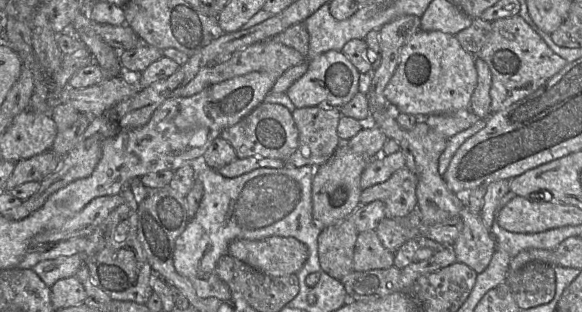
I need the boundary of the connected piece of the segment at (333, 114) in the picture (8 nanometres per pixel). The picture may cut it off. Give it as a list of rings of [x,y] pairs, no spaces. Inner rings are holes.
[[[325,105],[296,108],[292,116],[299,133],[299,144],[286,164],[318,167],[325,163],[342,142],[337,135],[341,115],[340,108]]]

